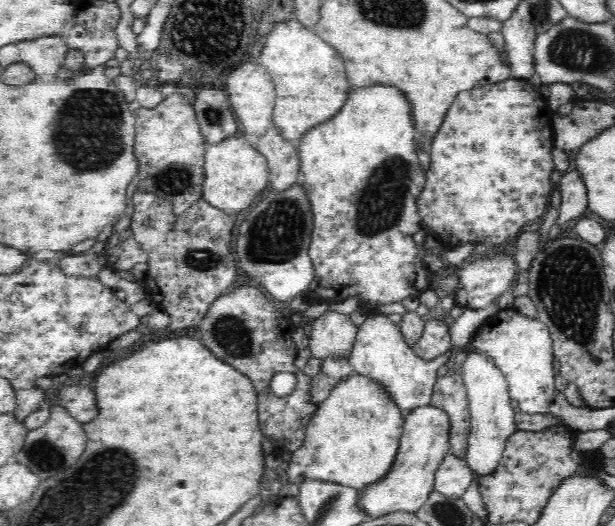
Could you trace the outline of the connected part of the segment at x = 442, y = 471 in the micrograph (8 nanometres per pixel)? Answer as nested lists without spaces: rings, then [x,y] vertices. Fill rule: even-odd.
[[[448,451],[435,471],[433,489],[448,498],[460,498],[472,483],[473,471],[465,458]]]

